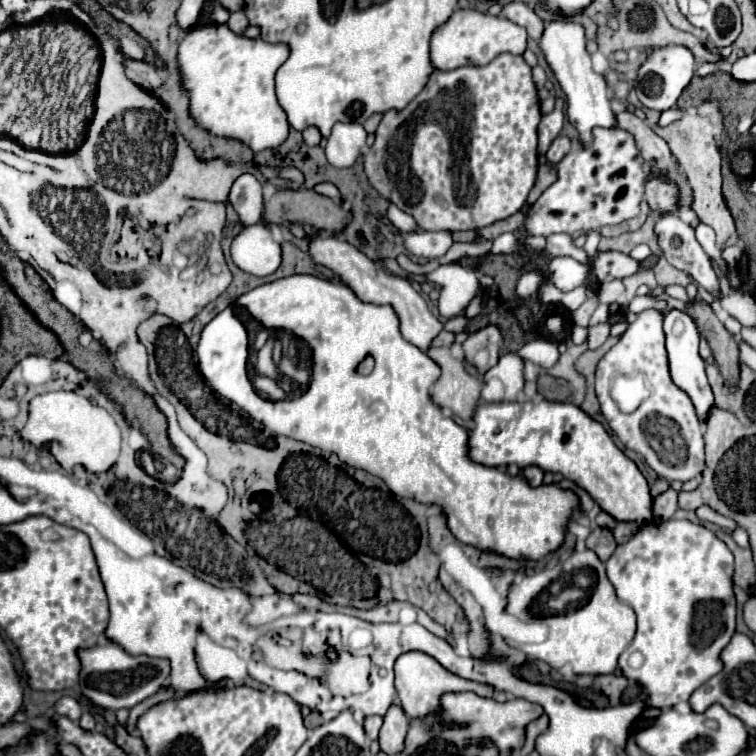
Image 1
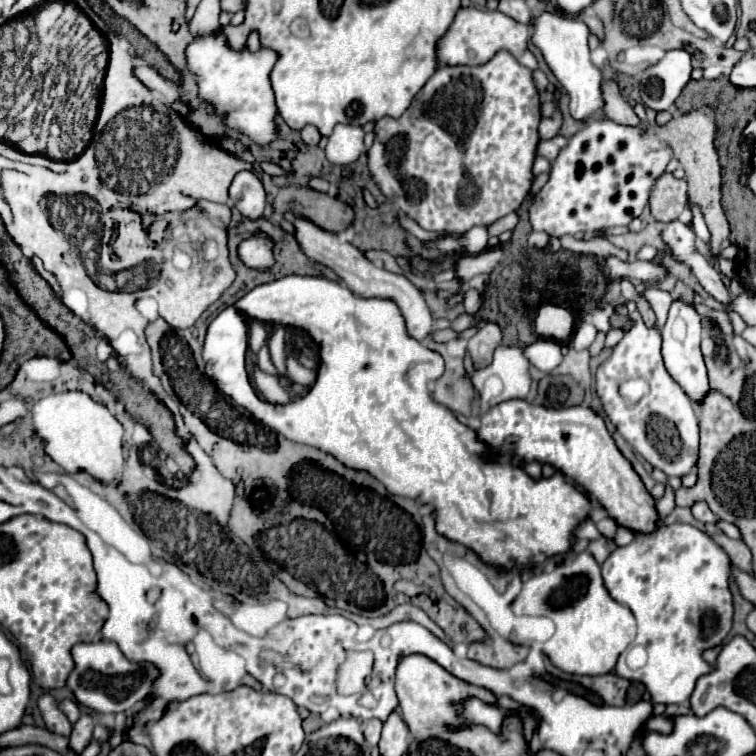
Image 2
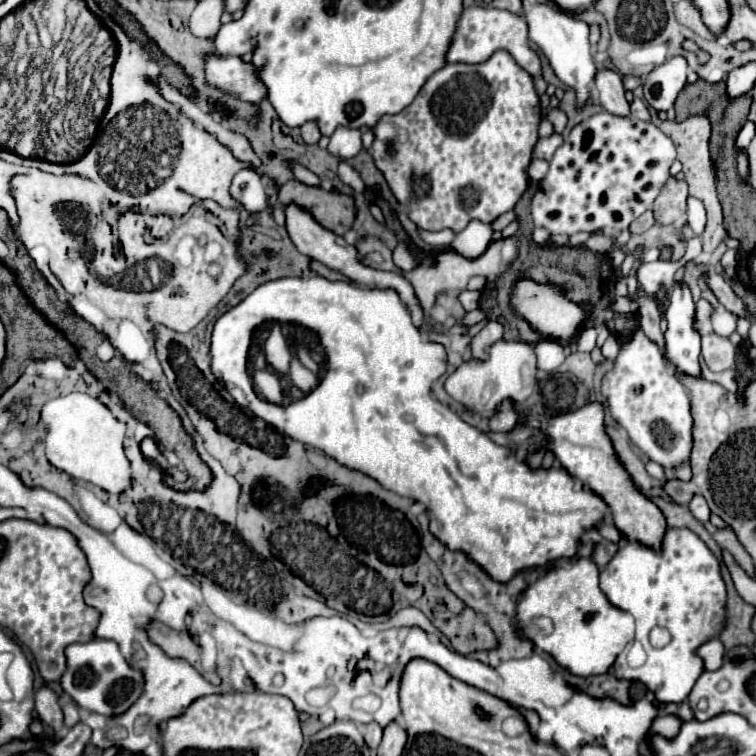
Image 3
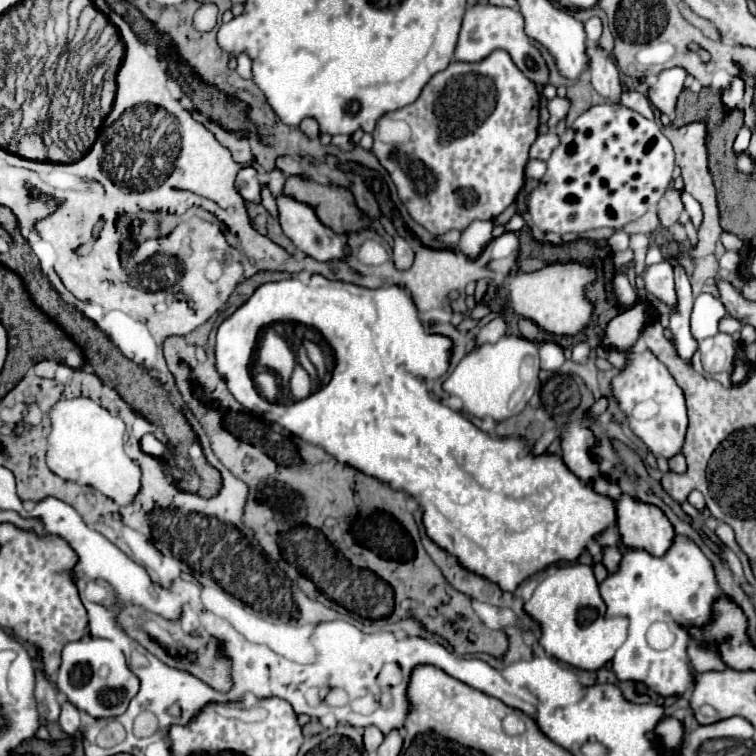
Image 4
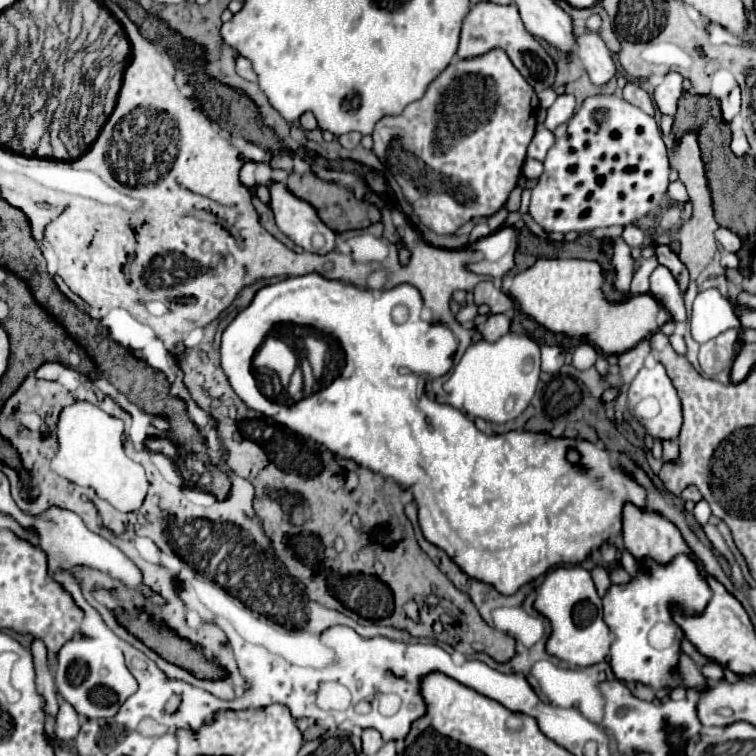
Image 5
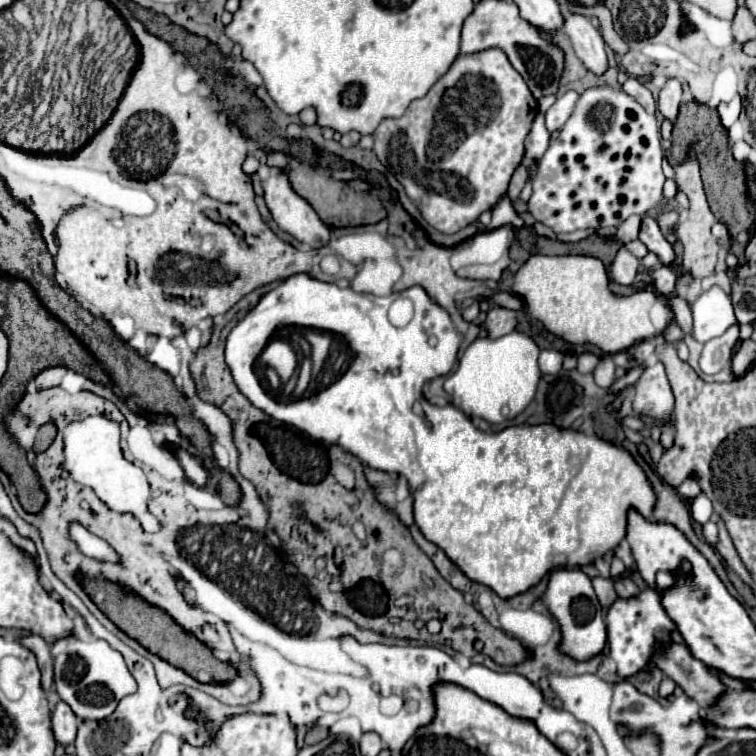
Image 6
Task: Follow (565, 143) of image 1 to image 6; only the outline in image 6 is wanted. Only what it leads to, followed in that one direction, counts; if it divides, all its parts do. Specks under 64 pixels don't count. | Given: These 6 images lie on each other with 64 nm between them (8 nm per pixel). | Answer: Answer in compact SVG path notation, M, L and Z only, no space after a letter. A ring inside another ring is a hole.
M536 114L534 122L532 122L532 128L526 136L526 142L524 142L524 148L526 148L526 158L532 158L532 160L540 160L548 148L548 140L550 140L550 134L544 126L544 114Z

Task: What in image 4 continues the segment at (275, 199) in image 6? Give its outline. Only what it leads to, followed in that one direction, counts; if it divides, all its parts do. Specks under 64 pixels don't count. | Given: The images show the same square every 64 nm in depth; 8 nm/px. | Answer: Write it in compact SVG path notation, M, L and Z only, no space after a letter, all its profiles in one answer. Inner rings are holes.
M278 194L276 204L278 222L298 250L322 262L344 258L346 242L324 226L310 206L294 198L286 198L286 194Z

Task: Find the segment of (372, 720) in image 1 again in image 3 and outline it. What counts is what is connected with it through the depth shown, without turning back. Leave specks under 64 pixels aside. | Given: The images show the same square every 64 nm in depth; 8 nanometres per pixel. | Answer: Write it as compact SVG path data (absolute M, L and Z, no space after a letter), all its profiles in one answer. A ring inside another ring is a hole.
M370 722L364 726L364 740L370 750L376 750L380 740L382 740L382 728L376 722Z

